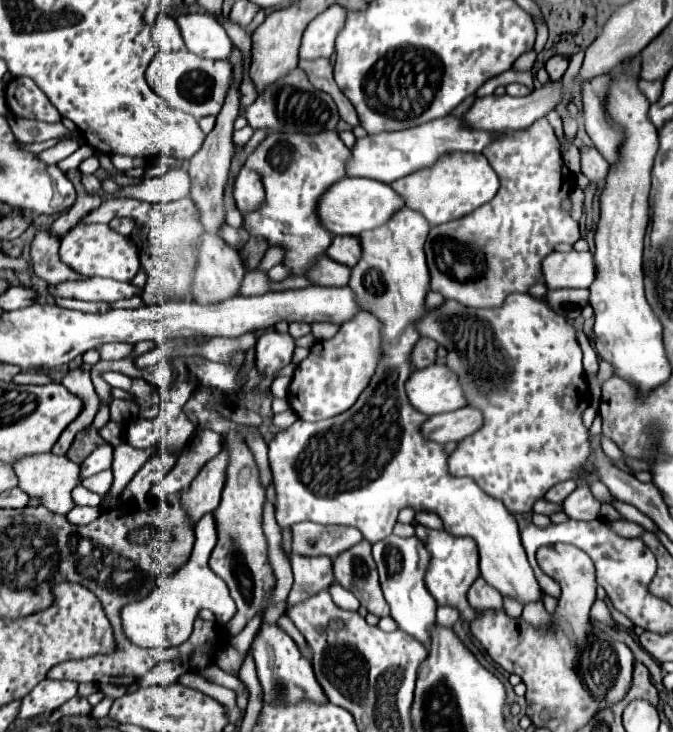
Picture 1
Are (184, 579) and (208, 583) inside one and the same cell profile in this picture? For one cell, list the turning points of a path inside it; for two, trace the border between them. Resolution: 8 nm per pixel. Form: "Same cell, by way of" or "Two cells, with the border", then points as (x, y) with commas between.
Same cell, by way of (196, 577)

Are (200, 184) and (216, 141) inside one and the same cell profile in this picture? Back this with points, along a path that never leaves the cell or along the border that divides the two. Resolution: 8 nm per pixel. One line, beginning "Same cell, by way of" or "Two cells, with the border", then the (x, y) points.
Same cell, by way of (209, 162)

